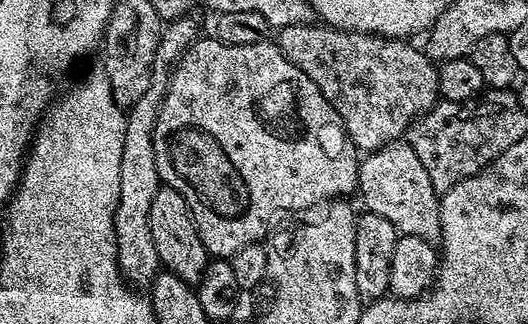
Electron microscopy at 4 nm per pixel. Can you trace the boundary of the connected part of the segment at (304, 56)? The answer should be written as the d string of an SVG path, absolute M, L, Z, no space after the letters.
M321 22L292 24L276 33L275 43L290 60L331 102L335 114L343 122L353 147L362 153L378 152L387 145L400 141L408 133L410 124L423 113L433 109L439 99L437 90L438 65L425 55L416 43L405 40L388 40L386 36L372 36L369 32L344 32Z

